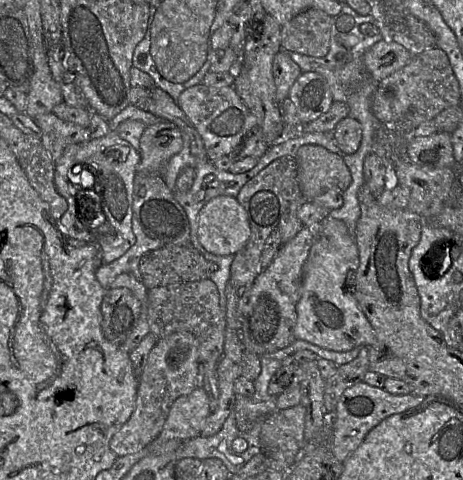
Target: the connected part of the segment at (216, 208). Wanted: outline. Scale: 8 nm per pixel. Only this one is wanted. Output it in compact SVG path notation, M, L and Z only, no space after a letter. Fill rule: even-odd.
M216 196L198 214L197 238L215 255L235 255L247 242L250 225L245 209L232 196Z

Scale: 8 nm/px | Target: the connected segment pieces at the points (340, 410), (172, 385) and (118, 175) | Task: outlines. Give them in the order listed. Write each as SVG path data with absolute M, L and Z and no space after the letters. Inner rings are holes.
M360 382L346 389L340 397L333 413L332 454L344 463L360 446L367 434L387 417L418 407L425 397L415 394L394 395L383 388Z
M176 332L158 339L139 377L136 403L130 418L112 436L110 448L117 456L136 453L161 432L173 402L197 387L198 341L190 332Z
M110 131L107 135L98 138L98 139L90 139L87 142L82 142L78 144L70 144L68 145L61 157L55 161L54 164L54 184L58 191L58 193L63 196L68 204L66 212L63 216L58 220L58 225L61 228L62 233L66 237L72 237L78 240L83 240L85 242L95 242L100 249L102 254L103 263L111 263L121 257L126 251L135 243L136 237L132 230L132 217L133 217L133 191L134 191L134 179L137 173L137 166L140 162L140 154L131 144L120 138L117 132ZM114 145L126 145L129 147L129 152L124 159L124 161L116 160L113 155L107 154L108 152L113 152L109 147ZM87 182L88 190L87 192L83 192L82 196L85 199L91 199L92 202L95 203L95 206L92 207L95 212L102 212L106 217L105 224L95 224L95 226L86 225L80 216L80 206L78 211L75 209L75 205L71 204L71 200L75 199L74 191L81 191L81 185L79 183ZM103 225L108 225L109 229L105 230Z

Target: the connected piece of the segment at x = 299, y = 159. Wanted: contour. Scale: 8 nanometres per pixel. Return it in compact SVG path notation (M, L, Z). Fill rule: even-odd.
M304 145L296 154L297 179L307 200L328 190L343 193L352 182L352 175L343 158L319 145Z

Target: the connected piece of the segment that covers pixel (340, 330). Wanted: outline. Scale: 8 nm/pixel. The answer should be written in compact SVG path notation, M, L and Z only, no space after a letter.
M328 215L320 223L321 232L303 266L302 294L296 304L293 335L297 340L305 340L336 352L369 347L375 341L375 332L354 295L359 267L356 237L350 235L342 220Z

